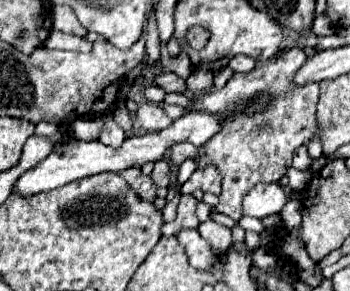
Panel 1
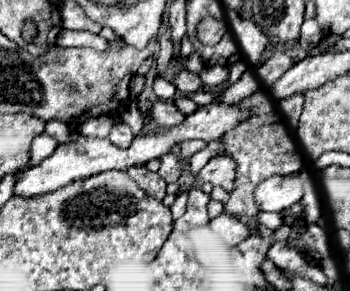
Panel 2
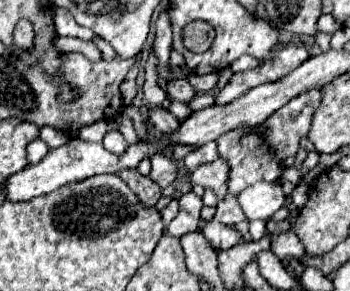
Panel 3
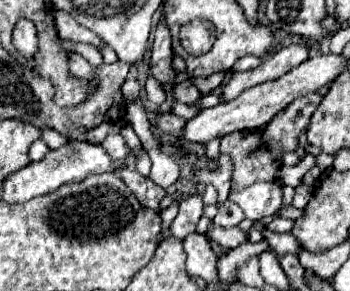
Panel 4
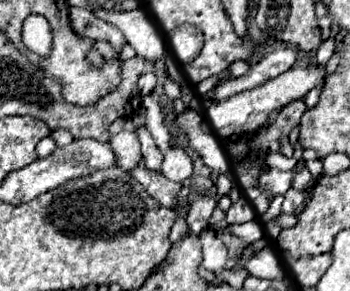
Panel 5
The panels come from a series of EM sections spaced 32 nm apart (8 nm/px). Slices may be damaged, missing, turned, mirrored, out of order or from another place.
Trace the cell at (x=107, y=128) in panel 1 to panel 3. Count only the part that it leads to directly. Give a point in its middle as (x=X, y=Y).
(x=115, y=142)

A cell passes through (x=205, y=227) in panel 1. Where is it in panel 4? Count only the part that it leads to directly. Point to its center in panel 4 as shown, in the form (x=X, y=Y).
(x=231, y=239)

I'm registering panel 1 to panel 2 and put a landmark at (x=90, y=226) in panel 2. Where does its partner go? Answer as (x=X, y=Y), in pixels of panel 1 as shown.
(x=84, y=229)

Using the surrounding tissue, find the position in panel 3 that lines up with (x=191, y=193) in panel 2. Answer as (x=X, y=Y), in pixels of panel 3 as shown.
(x=182, y=197)

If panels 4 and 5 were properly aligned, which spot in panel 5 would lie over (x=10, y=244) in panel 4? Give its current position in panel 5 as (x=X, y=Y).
(x=17, y=241)

